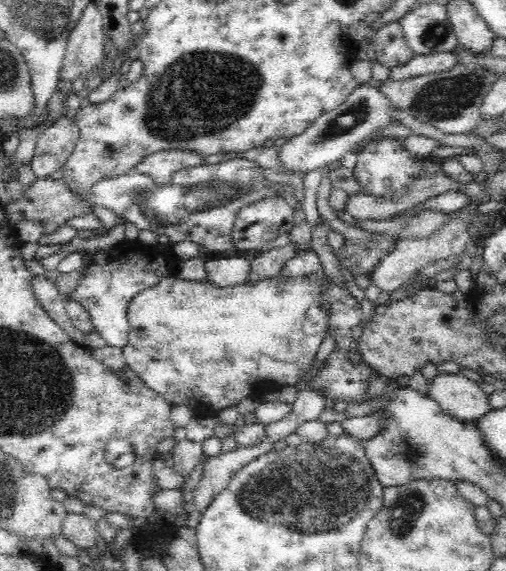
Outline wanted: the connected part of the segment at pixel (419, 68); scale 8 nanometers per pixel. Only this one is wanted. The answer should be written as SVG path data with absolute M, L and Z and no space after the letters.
M453 52L433 53L429 55L414 55L411 61L400 67L391 68L389 79L399 81L410 77L419 77L428 73L449 71L458 64L459 56Z

